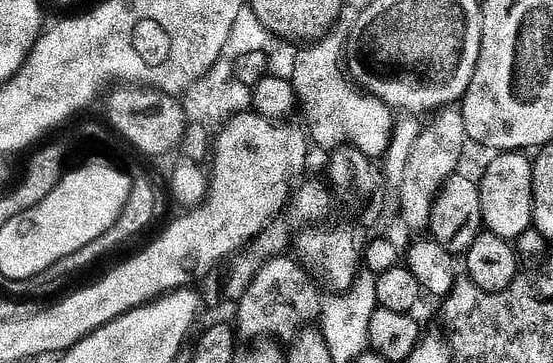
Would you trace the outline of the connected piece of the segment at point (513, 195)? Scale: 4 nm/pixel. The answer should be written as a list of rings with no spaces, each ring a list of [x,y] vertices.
[[[501,151],[494,157],[497,158],[479,177],[481,219],[488,232],[513,243],[524,236],[533,223],[533,163],[521,151]]]

